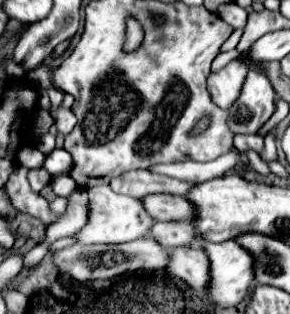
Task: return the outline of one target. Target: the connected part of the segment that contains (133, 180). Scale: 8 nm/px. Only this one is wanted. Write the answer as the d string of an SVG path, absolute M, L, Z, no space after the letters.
M129 171L111 181L113 191L135 197L135 199L143 199L151 193L187 195L191 191L191 187L195 187L195 185L197 183L193 183L193 181L181 181L181 179L151 173L151 171Z

